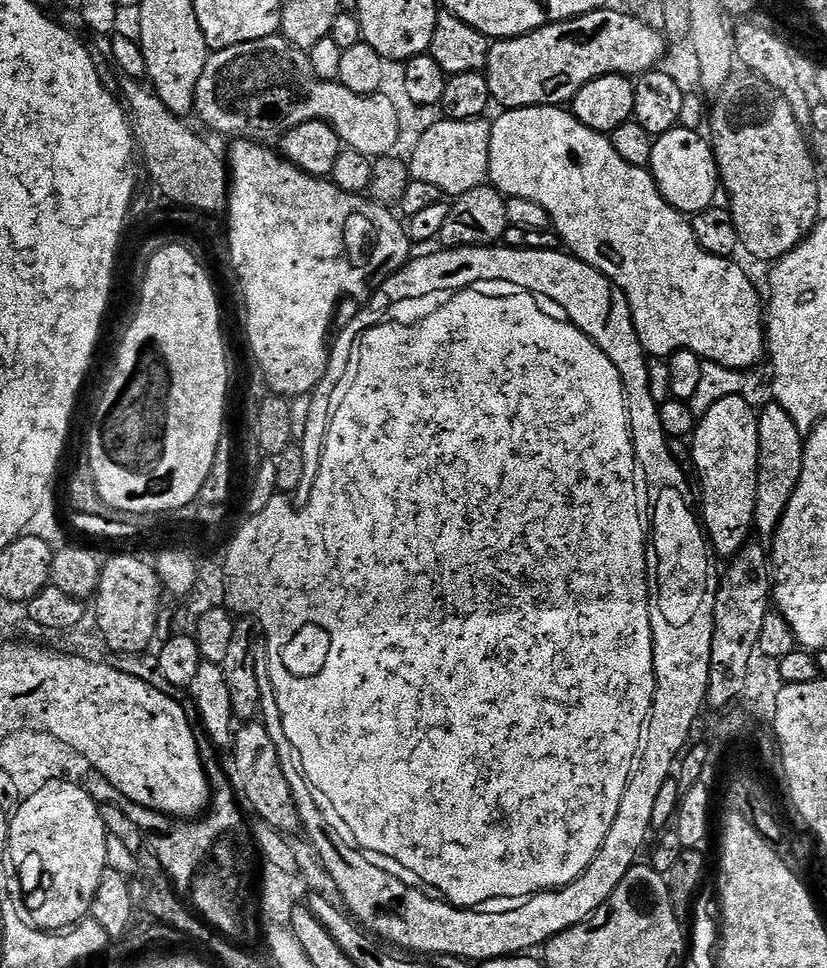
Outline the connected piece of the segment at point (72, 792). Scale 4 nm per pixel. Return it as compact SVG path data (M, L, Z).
M50 779L37 793L24 796L20 809L11 813L8 822L8 855L14 865L19 895L24 895L22 908L26 919L33 928L52 933L71 929L91 913L98 882L108 867L109 833L99 817L100 804L92 801L86 789L60 779Z

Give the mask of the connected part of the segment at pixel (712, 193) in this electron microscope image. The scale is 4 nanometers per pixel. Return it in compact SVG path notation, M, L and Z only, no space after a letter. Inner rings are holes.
M679 126L663 132L652 141L652 163L650 171L656 179L656 184L663 194L664 200L681 214L695 214L713 207L717 203L716 188L718 192L718 169L716 167L716 155L712 152L712 145L707 139L700 137L699 131Z

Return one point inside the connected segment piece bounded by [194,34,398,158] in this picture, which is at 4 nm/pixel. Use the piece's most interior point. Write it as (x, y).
(255, 91)

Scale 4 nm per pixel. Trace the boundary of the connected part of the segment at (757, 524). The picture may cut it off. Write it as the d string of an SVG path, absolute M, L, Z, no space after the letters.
M769 402L758 412L758 438L760 457L754 528L765 538L771 538L776 535L776 528L782 522L782 514L786 514L786 506L790 506L790 498L798 486L798 478L802 474L805 437L801 428L794 426L794 418L790 418L790 414L786 414L780 404Z

